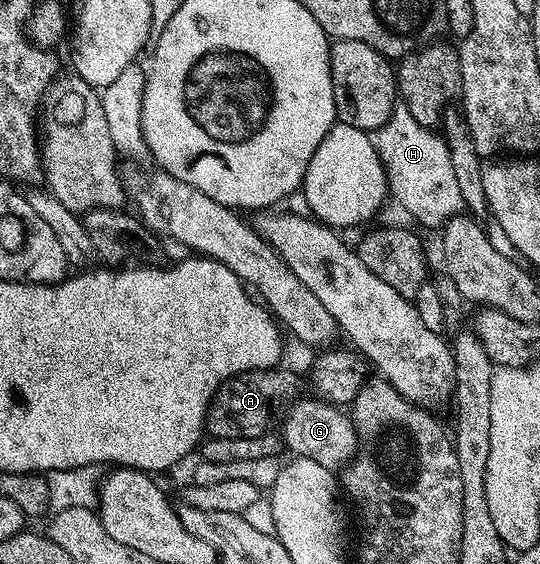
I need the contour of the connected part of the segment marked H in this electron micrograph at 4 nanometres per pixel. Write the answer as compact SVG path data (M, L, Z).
M396 104L390 119L376 130L375 149L387 173L388 192L398 205L427 227L440 228L464 210L461 187L453 172L446 140L426 125L417 123L407 105Z

